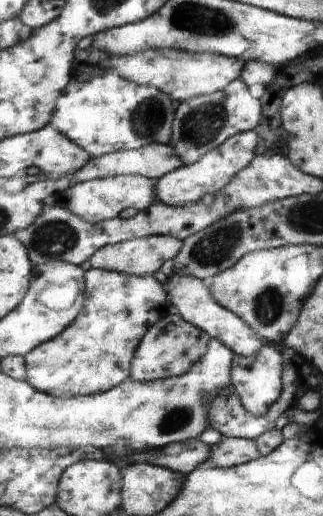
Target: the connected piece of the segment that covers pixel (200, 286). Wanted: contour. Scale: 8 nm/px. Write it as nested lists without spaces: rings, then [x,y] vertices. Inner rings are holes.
[[[172,273],[165,286],[171,311],[183,321],[190,322],[191,325],[203,330],[208,336],[218,339],[232,350],[235,356],[253,357],[263,348],[261,338],[250,326],[244,323],[238,315],[231,313],[230,310],[215,301],[214,294],[211,293],[209,285],[205,281],[186,274]]]

